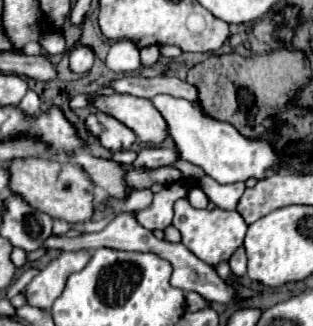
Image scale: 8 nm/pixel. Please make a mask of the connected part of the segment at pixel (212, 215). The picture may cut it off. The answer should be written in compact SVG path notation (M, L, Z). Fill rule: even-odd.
M186 197L178 199L174 203L174 227L180 229L182 233L182 243L202 261L210 265L218 265L222 259L230 259L230 255L242 245L244 233L248 225L240 217L238 211L228 211L228 209L194 209Z

